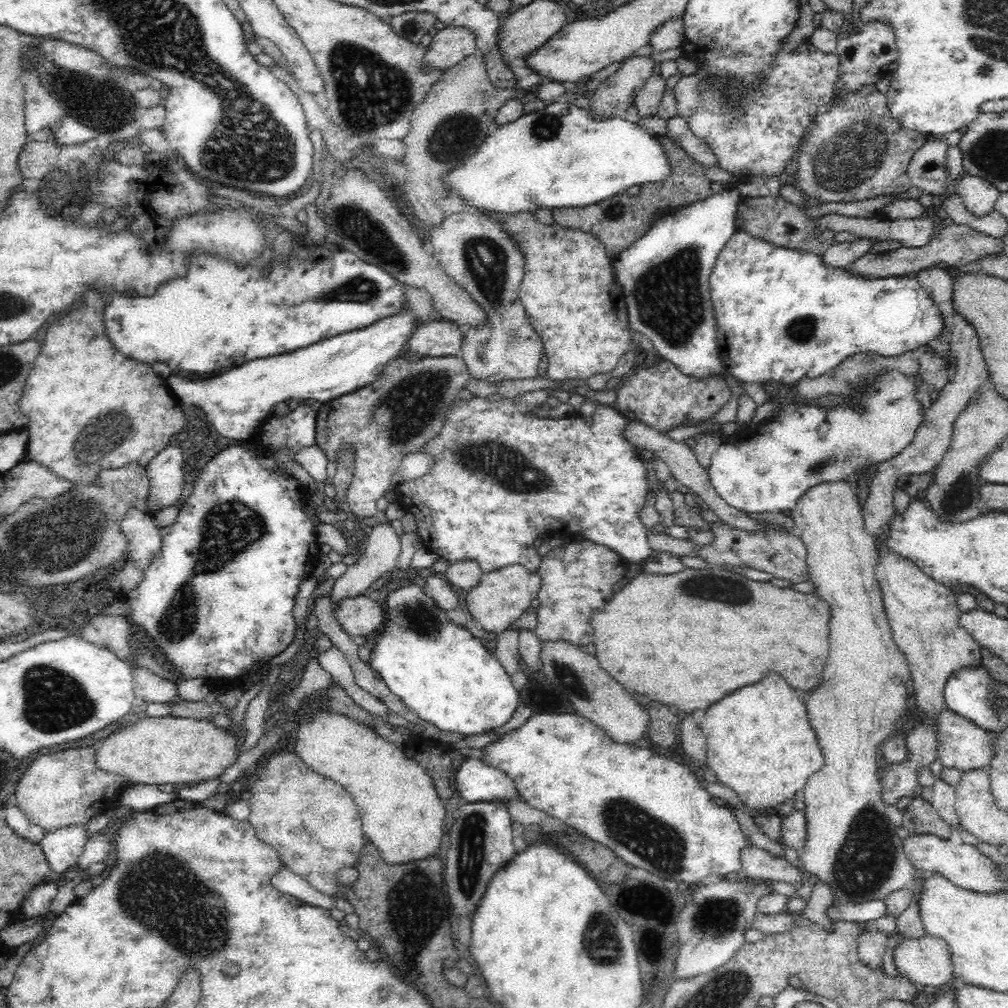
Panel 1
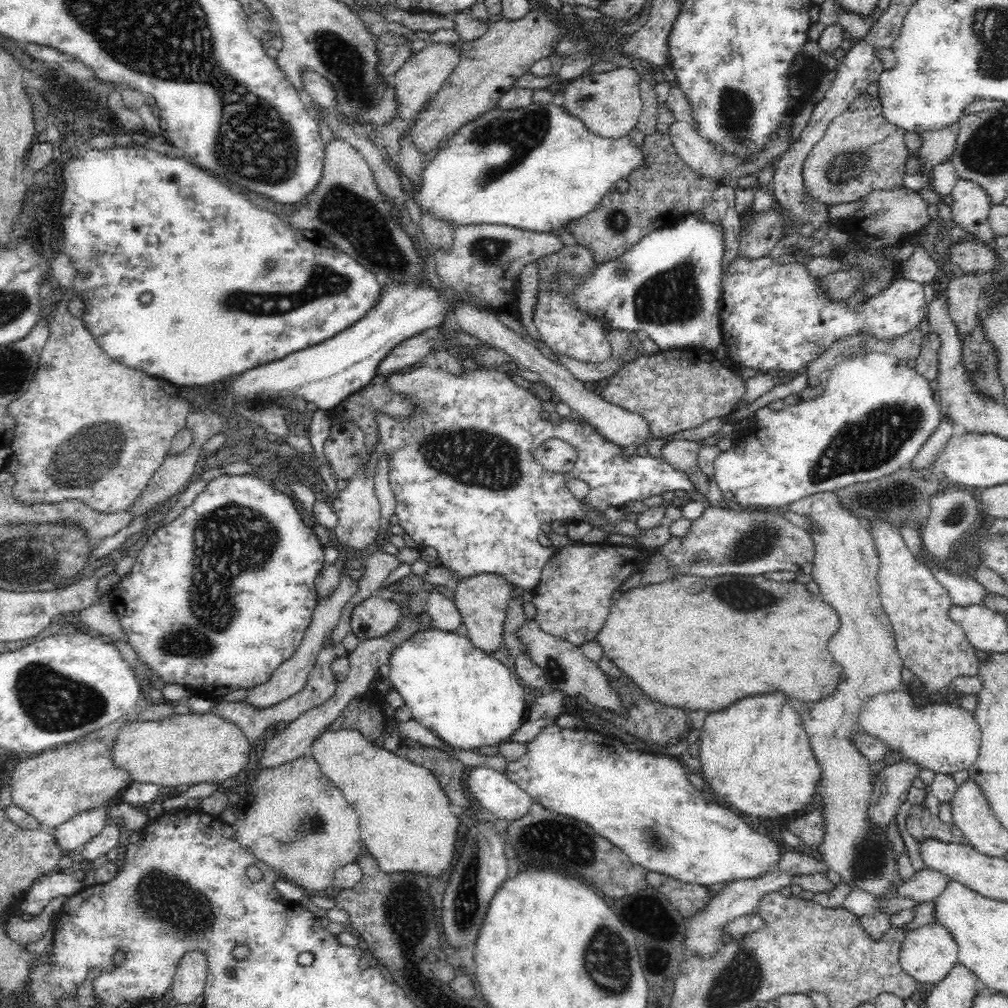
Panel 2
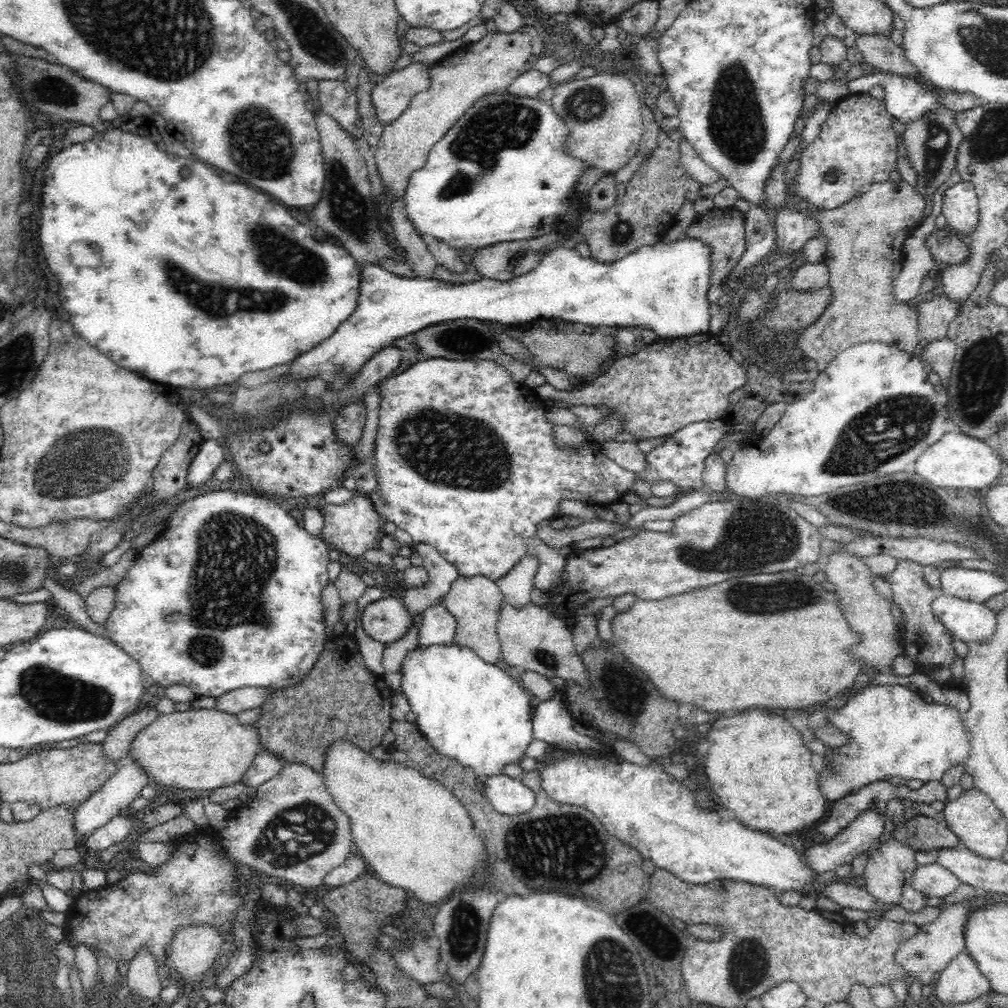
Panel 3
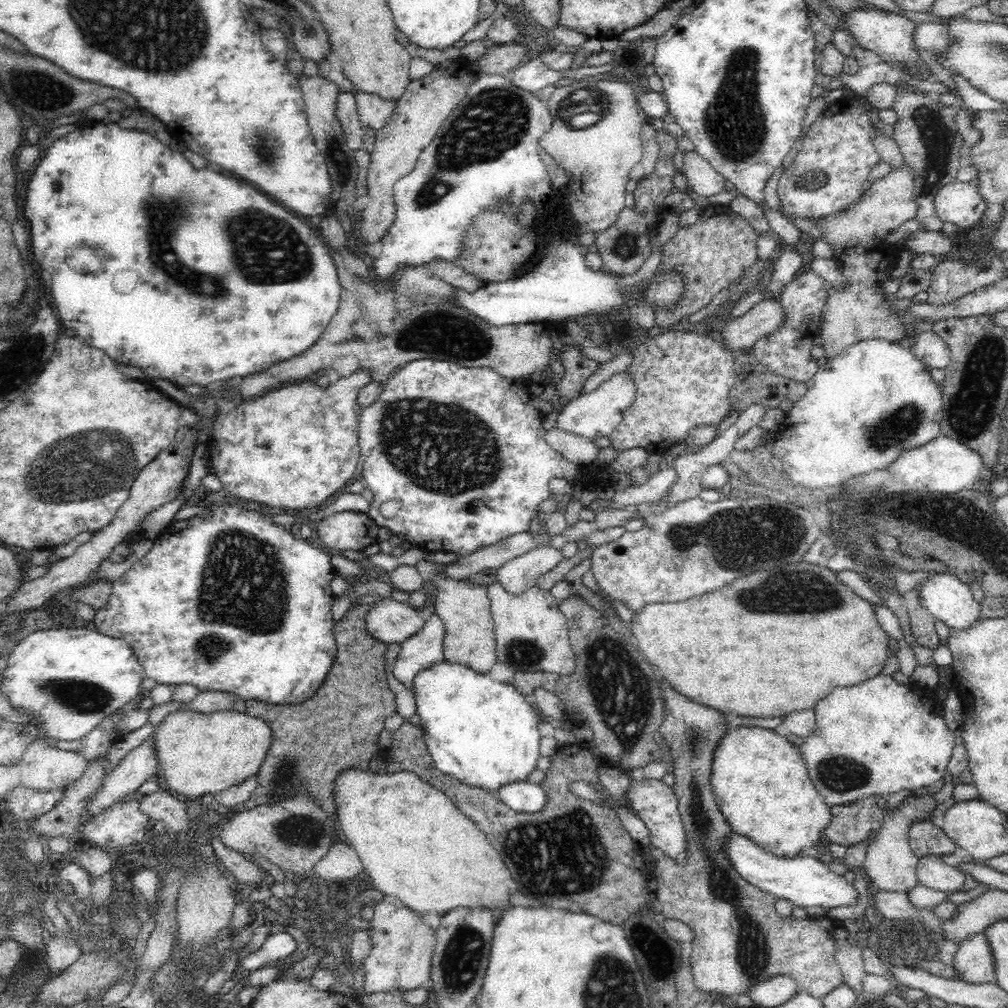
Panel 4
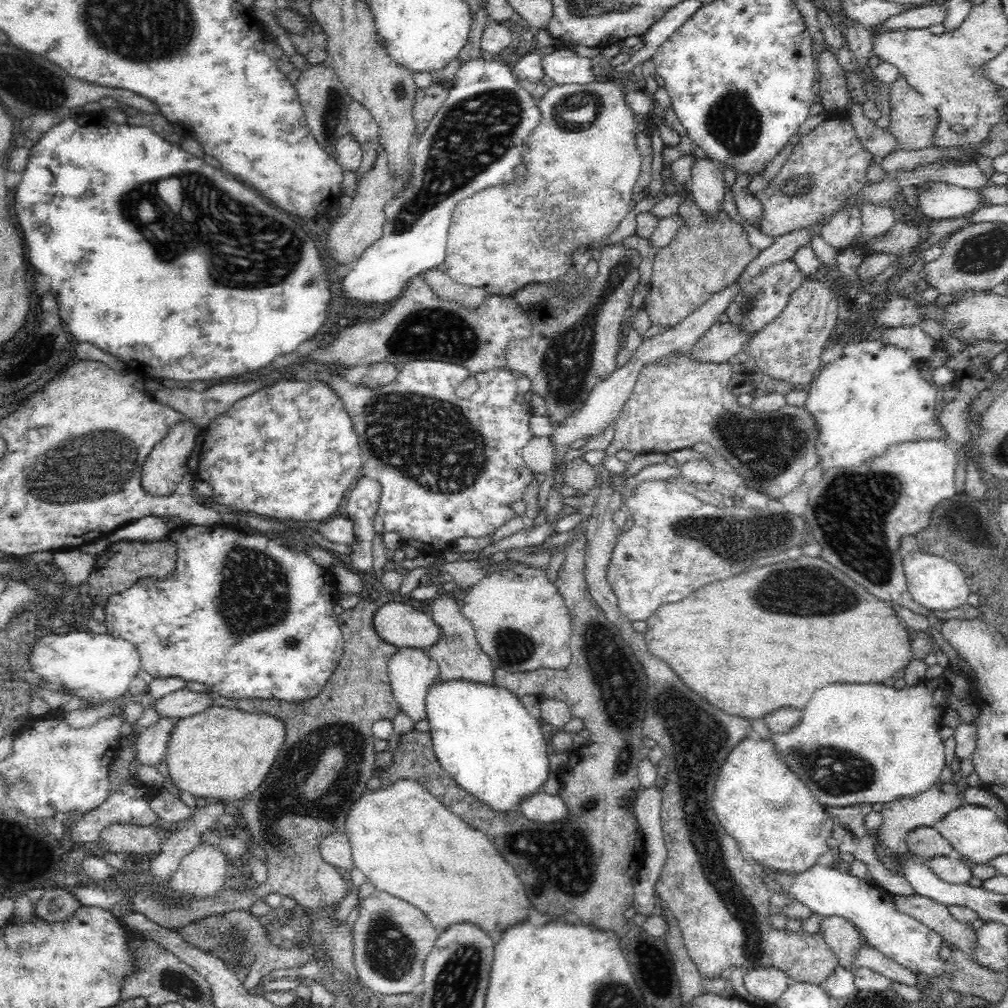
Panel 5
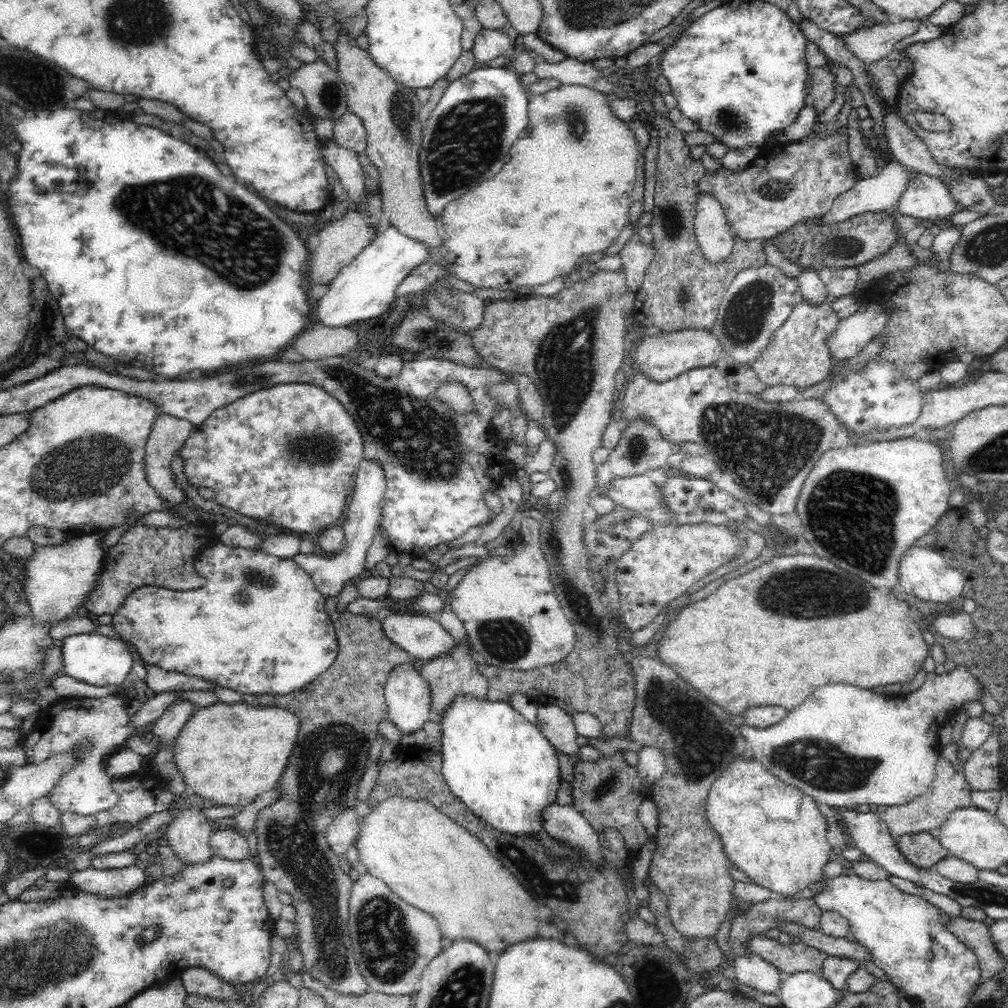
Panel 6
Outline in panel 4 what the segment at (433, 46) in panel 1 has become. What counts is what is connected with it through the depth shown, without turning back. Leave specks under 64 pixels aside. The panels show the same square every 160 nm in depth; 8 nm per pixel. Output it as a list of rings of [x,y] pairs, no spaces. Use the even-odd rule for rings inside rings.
[[[355,93],[357,113],[364,129],[380,130],[391,118],[396,101],[385,100],[374,93]]]

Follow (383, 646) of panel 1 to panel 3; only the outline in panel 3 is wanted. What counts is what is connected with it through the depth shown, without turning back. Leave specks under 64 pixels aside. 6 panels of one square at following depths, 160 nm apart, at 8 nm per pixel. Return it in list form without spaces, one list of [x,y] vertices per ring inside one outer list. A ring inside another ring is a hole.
[[[455,642],[418,646],[404,658],[398,671],[402,673],[400,691],[414,713],[414,723],[433,748],[462,768],[486,776],[482,792],[496,812],[506,816],[528,812],[535,805],[532,790],[508,775],[494,774],[506,764],[519,762],[532,739],[532,708],[525,688],[497,665],[484,662],[472,649]]]

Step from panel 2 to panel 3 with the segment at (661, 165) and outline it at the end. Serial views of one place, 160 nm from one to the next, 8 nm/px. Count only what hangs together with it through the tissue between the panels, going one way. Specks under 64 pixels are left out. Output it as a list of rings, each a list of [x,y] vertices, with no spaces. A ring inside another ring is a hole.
[[[664,128],[659,132],[657,144],[649,151],[648,156],[644,157],[637,169],[628,183],[626,193],[617,195],[616,202],[612,206],[608,206],[602,212],[579,214],[576,230],[584,236],[585,243],[589,246],[589,258],[598,262],[612,263],[634,253],[640,246],[654,245],[663,240],[686,201],[690,200],[694,204],[700,198],[704,198],[701,191],[705,185],[693,181],[686,173],[679,159],[679,144],[668,137]]]

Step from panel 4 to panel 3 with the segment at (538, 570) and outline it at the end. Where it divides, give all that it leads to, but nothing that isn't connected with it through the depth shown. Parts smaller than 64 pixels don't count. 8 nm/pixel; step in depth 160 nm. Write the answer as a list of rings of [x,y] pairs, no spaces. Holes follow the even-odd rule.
[[[530,555],[520,559],[504,578],[497,580],[501,590],[502,601],[515,608],[525,607],[530,603],[530,592],[532,592],[532,580],[536,574],[536,557]]]

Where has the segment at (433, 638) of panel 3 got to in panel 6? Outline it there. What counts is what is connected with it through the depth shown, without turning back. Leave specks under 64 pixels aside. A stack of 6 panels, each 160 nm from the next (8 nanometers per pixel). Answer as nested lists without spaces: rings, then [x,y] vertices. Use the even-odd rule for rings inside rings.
[[[418,663],[396,666],[388,674],[385,684],[389,719],[402,734],[420,730],[426,720],[434,718],[429,682],[424,680],[420,667],[416,666]]]

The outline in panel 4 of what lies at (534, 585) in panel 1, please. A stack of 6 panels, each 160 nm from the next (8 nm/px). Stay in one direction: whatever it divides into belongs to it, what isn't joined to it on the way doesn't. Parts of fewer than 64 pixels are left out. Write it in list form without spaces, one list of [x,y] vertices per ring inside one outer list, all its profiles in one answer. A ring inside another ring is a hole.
[[[418,560],[415,567],[422,578],[433,582],[437,593],[431,600],[431,611],[435,612],[444,623],[444,659],[469,666],[480,673],[488,673],[497,661],[495,622],[490,613],[488,585],[474,584],[471,580],[462,581],[448,578],[442,572],[442,566],[436,562]]]

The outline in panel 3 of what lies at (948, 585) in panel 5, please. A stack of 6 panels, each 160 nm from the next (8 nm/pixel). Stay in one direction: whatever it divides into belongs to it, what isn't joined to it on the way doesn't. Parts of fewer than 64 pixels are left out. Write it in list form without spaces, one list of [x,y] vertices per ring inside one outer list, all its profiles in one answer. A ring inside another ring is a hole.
[[[939,590],[931,607],[954,637],[964,642],[984,643],[997,630],[997,614],[984,603],[965,601]]]

